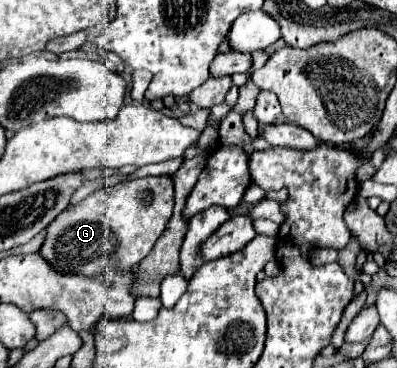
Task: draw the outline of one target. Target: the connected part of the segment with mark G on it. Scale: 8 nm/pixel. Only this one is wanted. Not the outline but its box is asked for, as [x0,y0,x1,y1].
[39,176,173,278]

